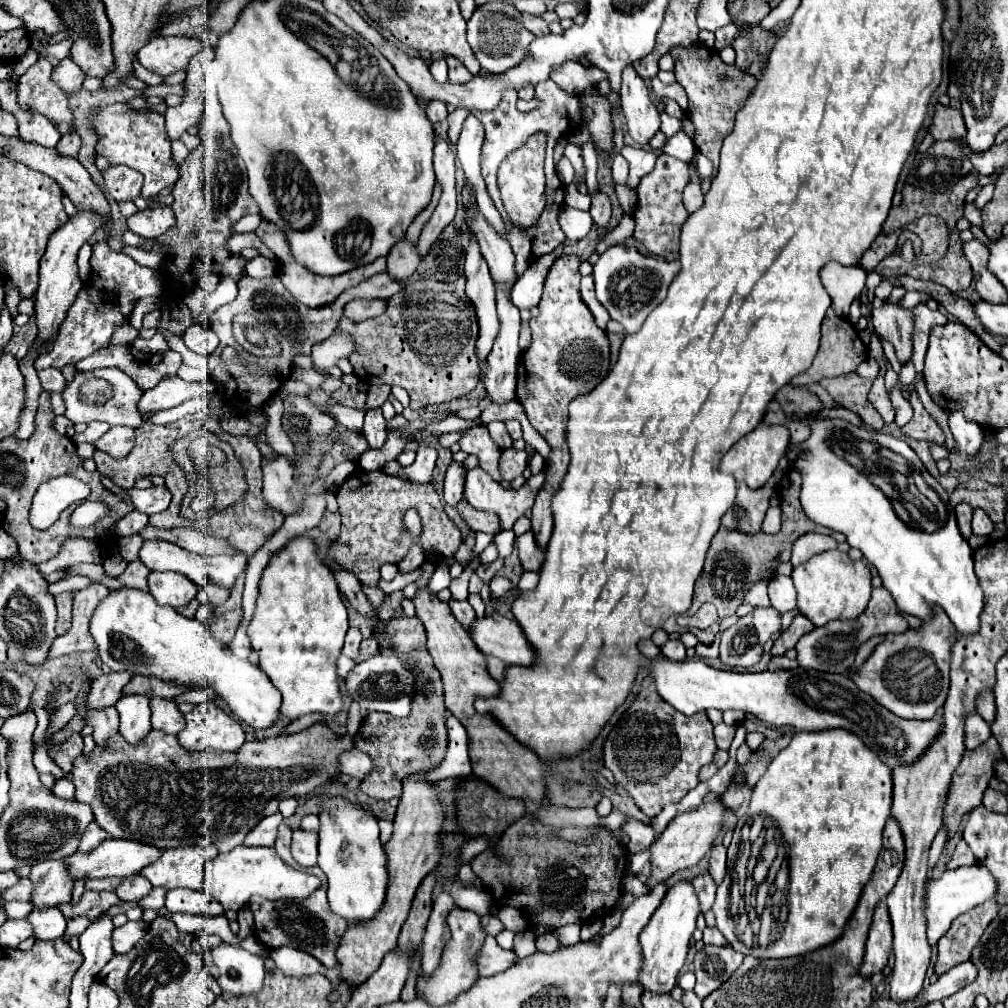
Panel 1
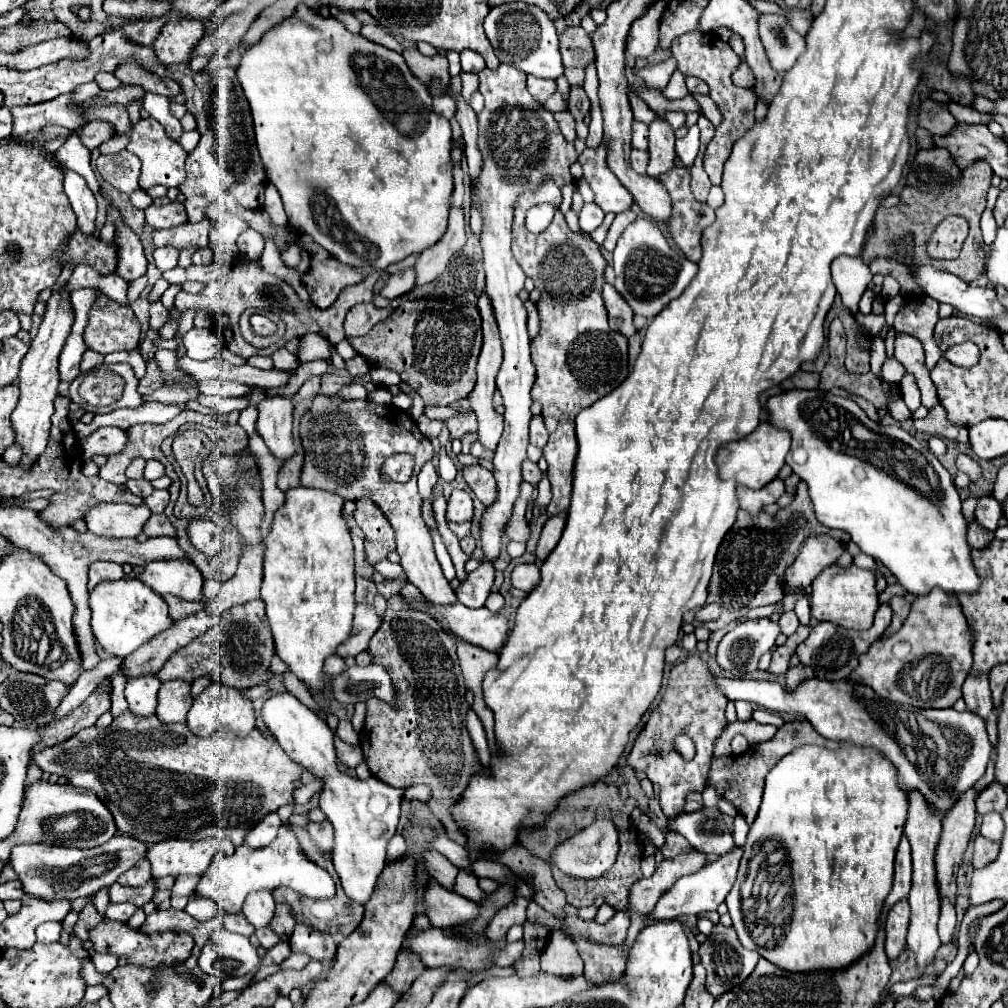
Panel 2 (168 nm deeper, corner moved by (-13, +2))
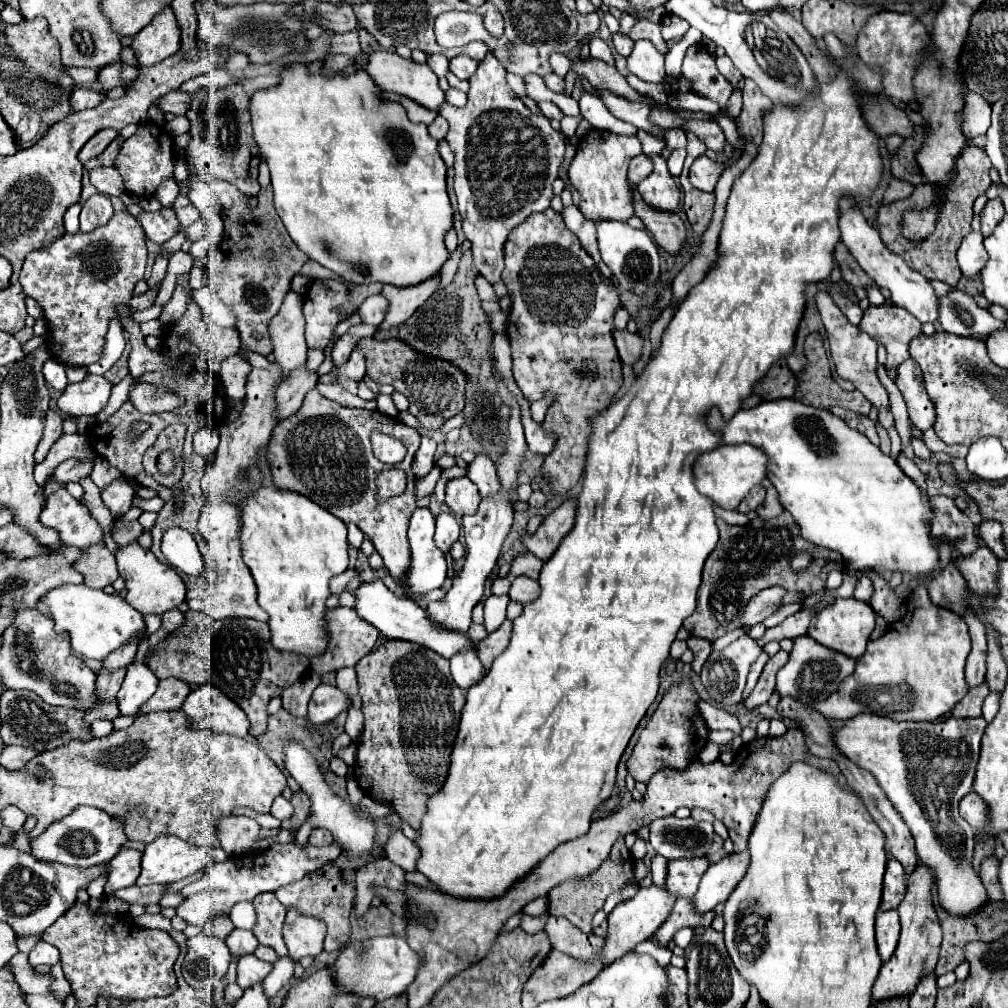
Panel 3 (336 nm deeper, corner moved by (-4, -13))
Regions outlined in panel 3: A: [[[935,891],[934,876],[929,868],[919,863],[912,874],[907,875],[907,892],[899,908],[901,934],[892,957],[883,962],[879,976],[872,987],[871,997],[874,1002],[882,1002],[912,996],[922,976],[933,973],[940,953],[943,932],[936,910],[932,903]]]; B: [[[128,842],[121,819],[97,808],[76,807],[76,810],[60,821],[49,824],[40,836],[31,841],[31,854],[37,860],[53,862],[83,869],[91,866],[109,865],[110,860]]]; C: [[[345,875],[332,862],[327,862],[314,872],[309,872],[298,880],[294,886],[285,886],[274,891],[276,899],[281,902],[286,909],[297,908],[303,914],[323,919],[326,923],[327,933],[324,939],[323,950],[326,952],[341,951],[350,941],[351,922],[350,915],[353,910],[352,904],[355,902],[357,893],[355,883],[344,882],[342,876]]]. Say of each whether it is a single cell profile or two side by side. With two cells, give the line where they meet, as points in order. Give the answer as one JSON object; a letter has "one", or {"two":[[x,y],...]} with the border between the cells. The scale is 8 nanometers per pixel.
{"A":"one","B":"one","C":"one"}

